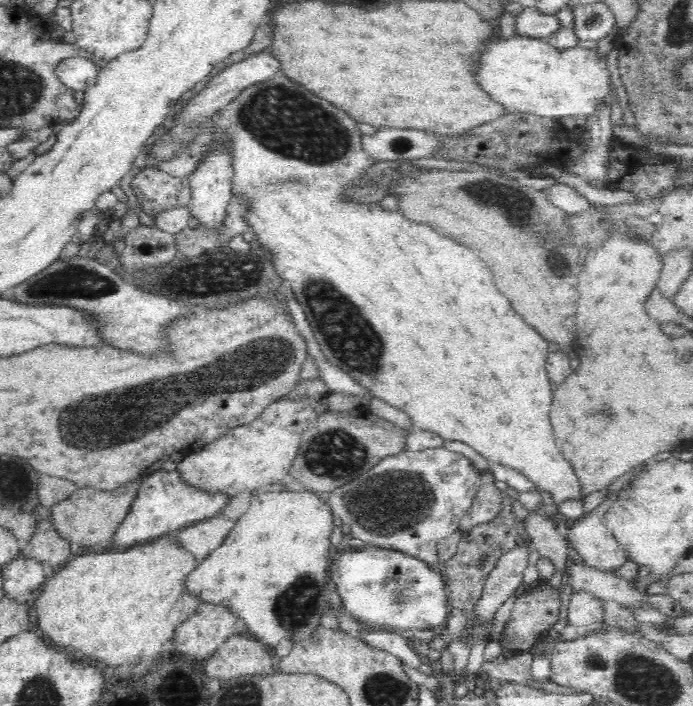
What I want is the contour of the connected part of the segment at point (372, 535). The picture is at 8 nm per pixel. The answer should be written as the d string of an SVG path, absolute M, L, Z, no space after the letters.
M443 447L402 450L402 452L393 453L380 459L368 472L359 473L353 480L348 481L348 484L342 484L338 488L332 489L329 497L329 507L332 510L333 516L341 518L343 527L352 537L361 540L365 546L372 546L382 549L390 549L392 551L399 551L406 555L420 559L430 566L437 566L439 564L437 544L444 538L452 536L454 532L459 531L461 519L470 511L471 506L474 504L478 489L480 488L480 471L472 465L470 459L466 458L458 452L452 452Z

